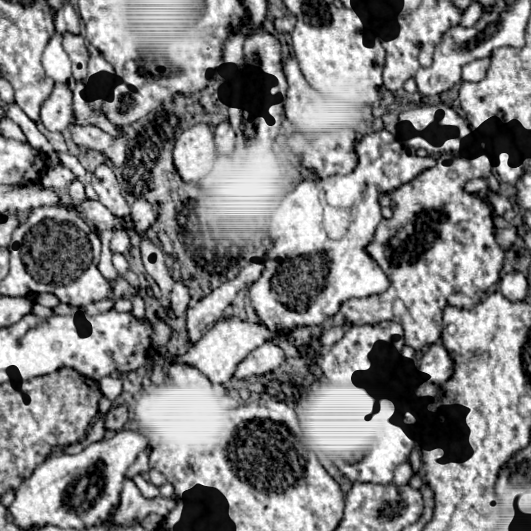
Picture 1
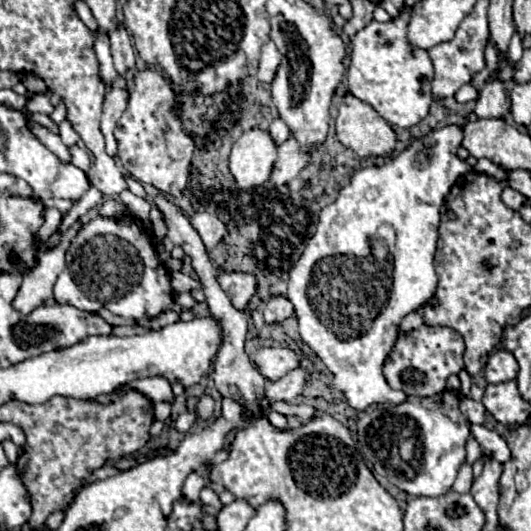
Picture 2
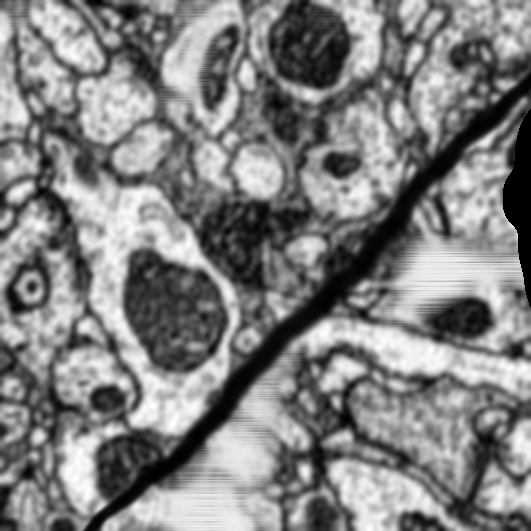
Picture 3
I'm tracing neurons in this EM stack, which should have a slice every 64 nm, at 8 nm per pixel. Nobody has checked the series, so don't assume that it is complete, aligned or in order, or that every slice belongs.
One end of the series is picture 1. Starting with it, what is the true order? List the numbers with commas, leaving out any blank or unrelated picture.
1, 2, 3

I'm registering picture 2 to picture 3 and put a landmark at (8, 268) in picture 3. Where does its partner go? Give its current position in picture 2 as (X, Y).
(509, 245)

